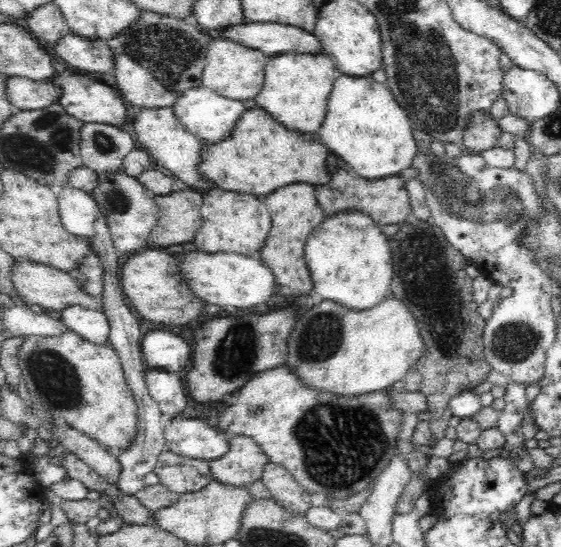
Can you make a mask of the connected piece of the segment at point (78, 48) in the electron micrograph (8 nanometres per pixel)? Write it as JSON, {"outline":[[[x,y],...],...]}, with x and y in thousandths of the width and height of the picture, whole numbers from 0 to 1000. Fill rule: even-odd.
{"outline":[[[125,59],[111,64],[93,90],[118,117],[146,132],[185,135],[205,124],[203,97],[191,75],[152,71]]]}

